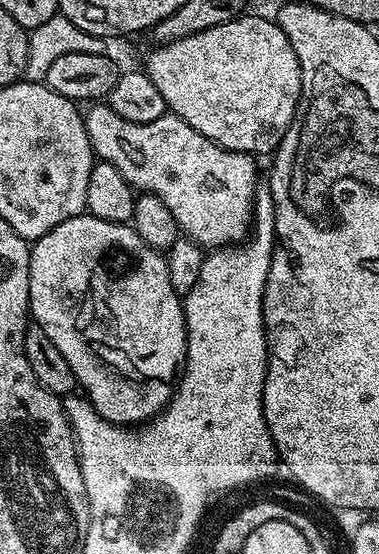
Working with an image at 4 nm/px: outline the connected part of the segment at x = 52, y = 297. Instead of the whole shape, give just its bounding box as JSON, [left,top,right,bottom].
[29,213,187,425]

